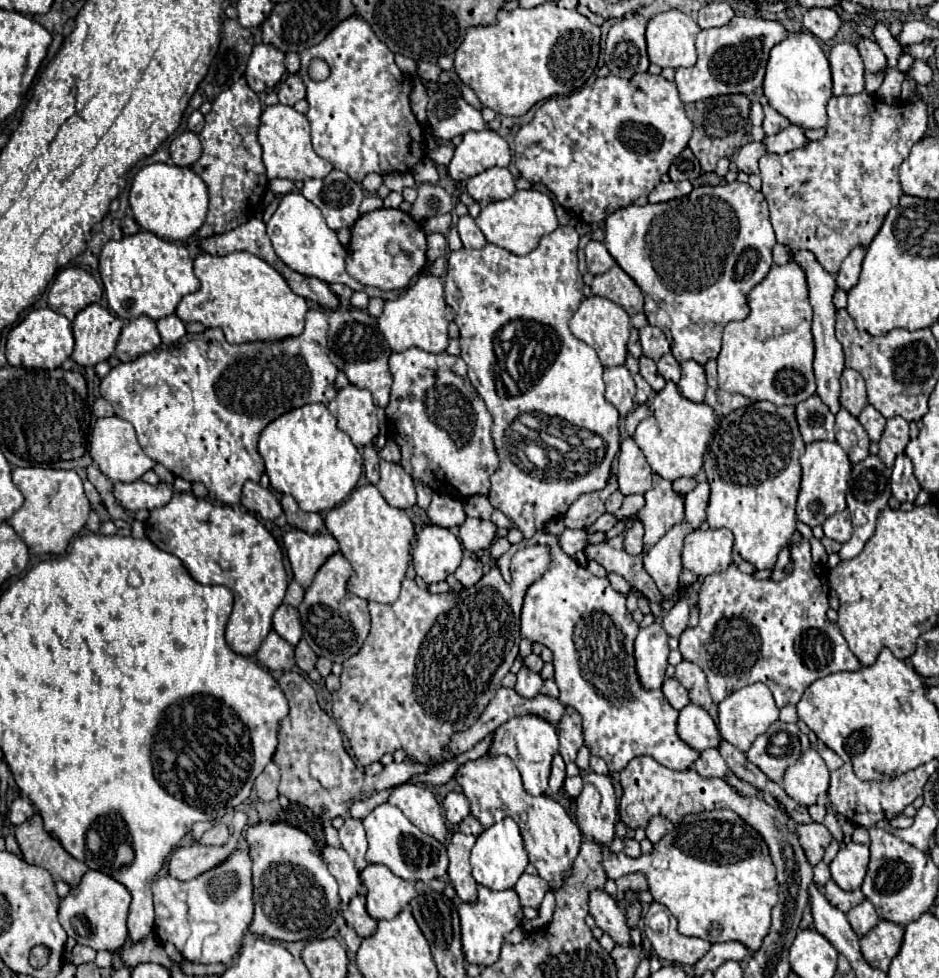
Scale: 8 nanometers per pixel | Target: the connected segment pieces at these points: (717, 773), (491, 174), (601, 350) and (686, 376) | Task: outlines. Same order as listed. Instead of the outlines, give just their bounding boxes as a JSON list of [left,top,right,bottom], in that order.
[[693,749,727,777],[465,167,515,205],[569,295,631,367],[677,361,707,403]]

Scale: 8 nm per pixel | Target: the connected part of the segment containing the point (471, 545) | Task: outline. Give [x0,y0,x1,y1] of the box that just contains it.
[459,519,497,551]

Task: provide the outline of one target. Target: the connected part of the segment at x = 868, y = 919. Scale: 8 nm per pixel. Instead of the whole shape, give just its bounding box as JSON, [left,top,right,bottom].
[847,899,879,937]

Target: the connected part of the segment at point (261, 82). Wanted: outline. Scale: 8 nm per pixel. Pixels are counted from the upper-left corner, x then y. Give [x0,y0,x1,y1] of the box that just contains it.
[247,43,285,93]

